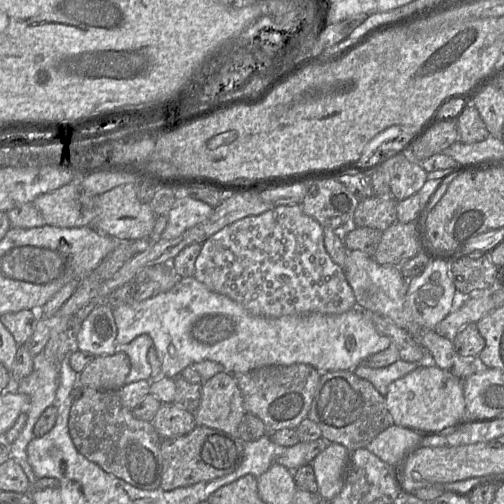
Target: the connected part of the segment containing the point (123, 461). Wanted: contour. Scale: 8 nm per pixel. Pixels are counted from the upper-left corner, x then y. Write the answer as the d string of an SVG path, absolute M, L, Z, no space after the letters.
M77 385L78 396L73 400L68 429L77 451L89 461L97 464L105 472L124 480L130 485L142 490L156 490L160 488L163 474L160 443L162 438L153 425L133 416L130 409L125 407L120 399L119 390L97 390Z

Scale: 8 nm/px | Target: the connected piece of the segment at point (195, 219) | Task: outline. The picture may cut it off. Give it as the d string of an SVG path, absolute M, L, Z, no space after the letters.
M178 196L167 216L162 239L173 239L207 219L213 212L209 204L190 196Z

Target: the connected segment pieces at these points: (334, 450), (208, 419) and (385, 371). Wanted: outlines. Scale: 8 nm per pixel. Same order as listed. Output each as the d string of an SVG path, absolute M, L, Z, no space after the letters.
M338 443L331 444L310 463L314 469L318 494L331 501L338 495L344 484L344 477L351 452Z
M223 371L203 381L200 404L193 414L197 426L237 436L246 411L234 375Z
M401 359L383 368L371 368L359 365L353 372L360 378L368 380L373 384L378 392L386 395L389 385L406 376L425 364L426 361L406 362Z

